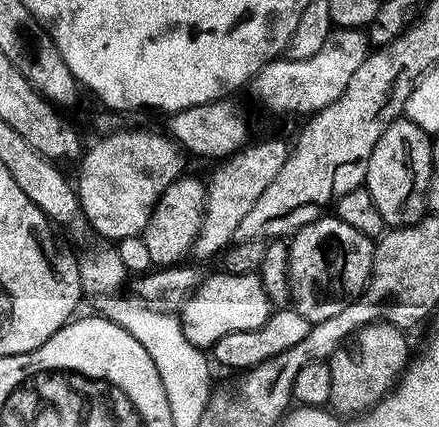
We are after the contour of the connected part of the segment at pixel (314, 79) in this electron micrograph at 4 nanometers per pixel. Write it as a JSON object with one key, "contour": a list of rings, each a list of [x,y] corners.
{"contour":[[[335,29],[328,45],[312,57],[312,61],[275,61],[259,71],[252,80],[258,99],[274,115],[306,115],[313,117],[328,109],[348,89],[348,81],[356,77],[360,65],[372,54],[370,36],[365,30]]]}

